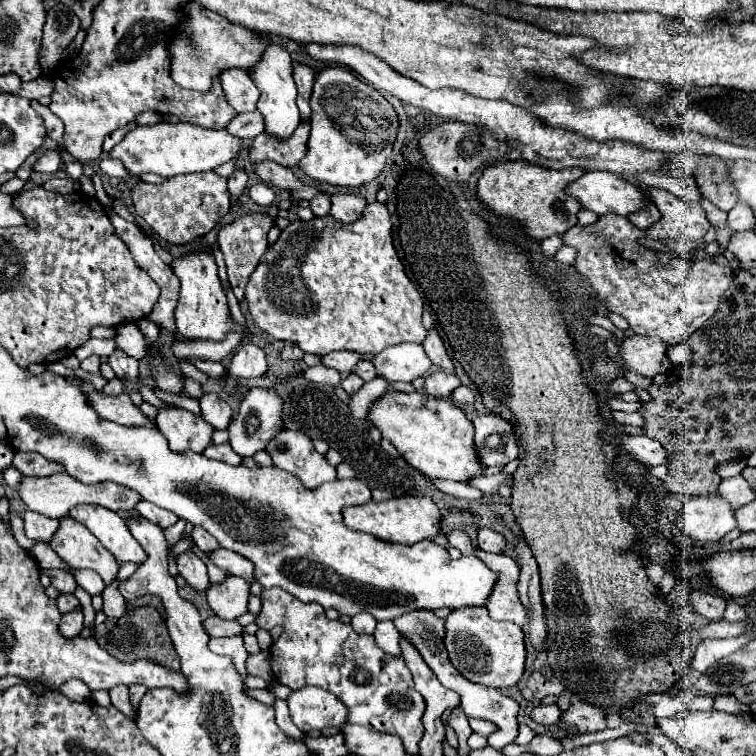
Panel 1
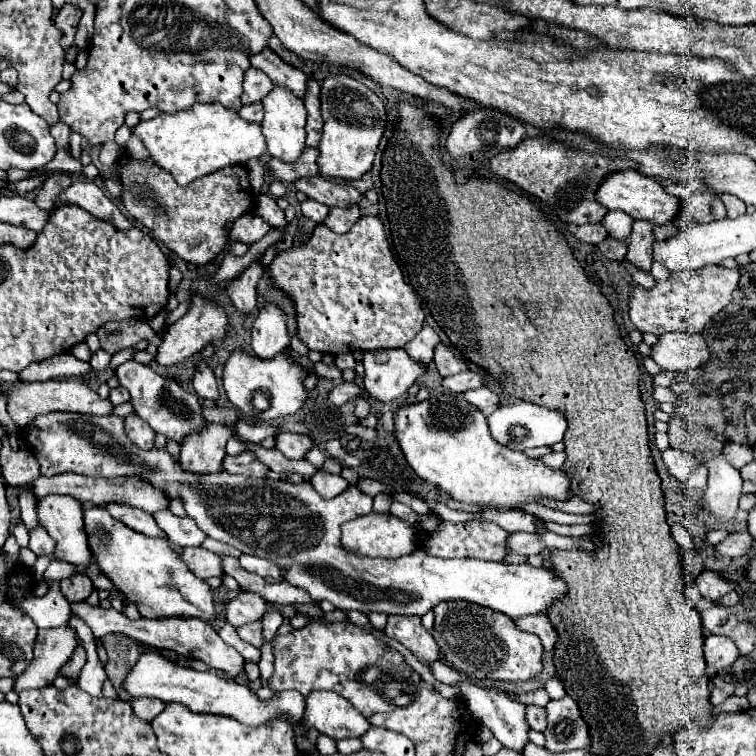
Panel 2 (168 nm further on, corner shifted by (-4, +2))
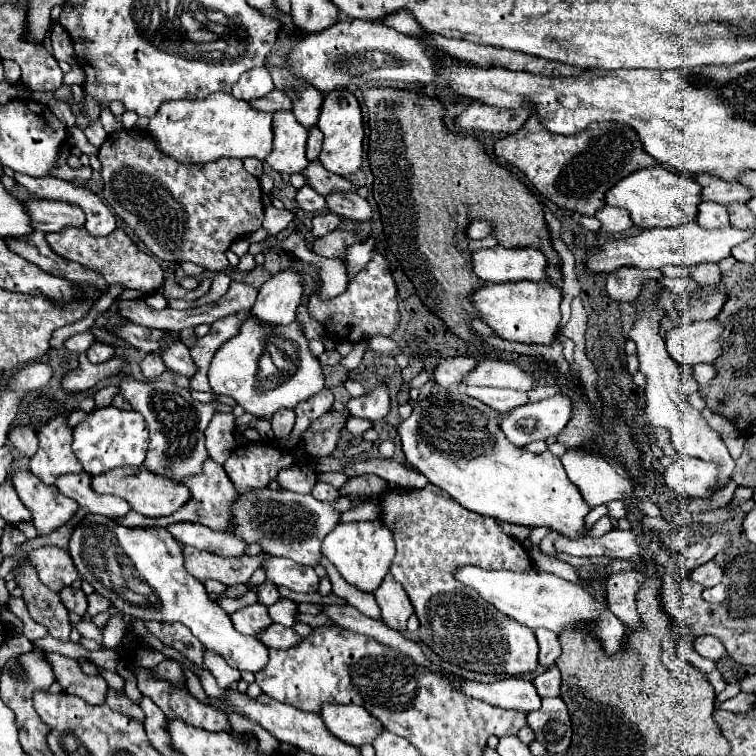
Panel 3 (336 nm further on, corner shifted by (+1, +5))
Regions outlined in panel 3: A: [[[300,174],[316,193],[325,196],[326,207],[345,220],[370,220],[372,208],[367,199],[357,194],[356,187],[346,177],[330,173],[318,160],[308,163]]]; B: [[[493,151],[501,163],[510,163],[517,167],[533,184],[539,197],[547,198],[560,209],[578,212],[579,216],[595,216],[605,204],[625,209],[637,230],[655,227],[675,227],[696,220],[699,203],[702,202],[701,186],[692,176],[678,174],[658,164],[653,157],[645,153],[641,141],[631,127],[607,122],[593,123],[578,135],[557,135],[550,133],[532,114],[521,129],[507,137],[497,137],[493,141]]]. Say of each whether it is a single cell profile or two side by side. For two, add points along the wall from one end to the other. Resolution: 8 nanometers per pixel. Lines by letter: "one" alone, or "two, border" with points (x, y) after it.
A: two, border (355, 190), (332, 191), (325, 196)
B: two, border (658, 164), (639, 168), (621, 178), (605, 194), (604, 200), (606, 203)

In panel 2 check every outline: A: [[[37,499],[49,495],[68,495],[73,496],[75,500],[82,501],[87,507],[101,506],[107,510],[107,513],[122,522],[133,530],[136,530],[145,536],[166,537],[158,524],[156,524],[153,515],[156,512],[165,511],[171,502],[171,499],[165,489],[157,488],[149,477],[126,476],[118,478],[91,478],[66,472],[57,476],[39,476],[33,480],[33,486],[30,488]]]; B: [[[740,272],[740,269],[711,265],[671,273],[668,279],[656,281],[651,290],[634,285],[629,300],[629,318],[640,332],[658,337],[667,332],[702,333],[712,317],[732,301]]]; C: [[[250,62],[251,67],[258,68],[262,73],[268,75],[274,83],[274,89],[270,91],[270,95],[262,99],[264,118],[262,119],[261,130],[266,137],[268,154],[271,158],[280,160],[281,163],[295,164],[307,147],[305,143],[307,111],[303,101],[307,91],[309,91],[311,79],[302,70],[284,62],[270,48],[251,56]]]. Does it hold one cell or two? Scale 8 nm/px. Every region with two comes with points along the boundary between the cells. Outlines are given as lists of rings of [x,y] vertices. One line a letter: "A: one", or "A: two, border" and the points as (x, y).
A: two, border (103, 506), (109, 501), (117, 501), (153, 514)
B: one
C: two, border (274, 85), (284, 87), (302, 101)

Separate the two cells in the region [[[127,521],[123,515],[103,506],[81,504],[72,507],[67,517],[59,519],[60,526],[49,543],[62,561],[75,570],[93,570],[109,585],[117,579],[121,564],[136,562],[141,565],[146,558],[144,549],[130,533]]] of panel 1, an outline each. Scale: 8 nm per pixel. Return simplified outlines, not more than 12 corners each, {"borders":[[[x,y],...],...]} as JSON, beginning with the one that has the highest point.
{"borders":[[[91,504],[68,515],[120,565],[144,562],[123,515]],[[70,515],[59,519],[52,550],[75,570],[112,584],[120,564]]]}

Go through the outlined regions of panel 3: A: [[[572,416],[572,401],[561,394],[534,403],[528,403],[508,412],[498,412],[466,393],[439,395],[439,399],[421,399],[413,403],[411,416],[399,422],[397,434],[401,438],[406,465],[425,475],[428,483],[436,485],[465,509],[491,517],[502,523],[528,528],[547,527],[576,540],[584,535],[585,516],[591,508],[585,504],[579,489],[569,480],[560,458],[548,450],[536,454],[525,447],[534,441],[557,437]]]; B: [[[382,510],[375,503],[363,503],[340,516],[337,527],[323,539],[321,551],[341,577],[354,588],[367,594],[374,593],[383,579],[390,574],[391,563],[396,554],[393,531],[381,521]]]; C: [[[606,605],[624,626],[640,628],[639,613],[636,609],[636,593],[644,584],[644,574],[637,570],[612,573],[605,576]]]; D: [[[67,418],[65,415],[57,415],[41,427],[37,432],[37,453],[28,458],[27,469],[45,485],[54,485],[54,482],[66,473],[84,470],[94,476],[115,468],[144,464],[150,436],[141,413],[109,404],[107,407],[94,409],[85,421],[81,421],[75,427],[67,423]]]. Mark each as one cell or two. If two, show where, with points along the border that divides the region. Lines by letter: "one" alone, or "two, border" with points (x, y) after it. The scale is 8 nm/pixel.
A: two, border (501, 413), (499, 420), (501, 431), (514, 444), (524, 448)
B: two, border (380, 519), (360, 521), (340, 522)
C: one
D: two, border (74, 427), (72, 430), (72, 451), (83, 469)

